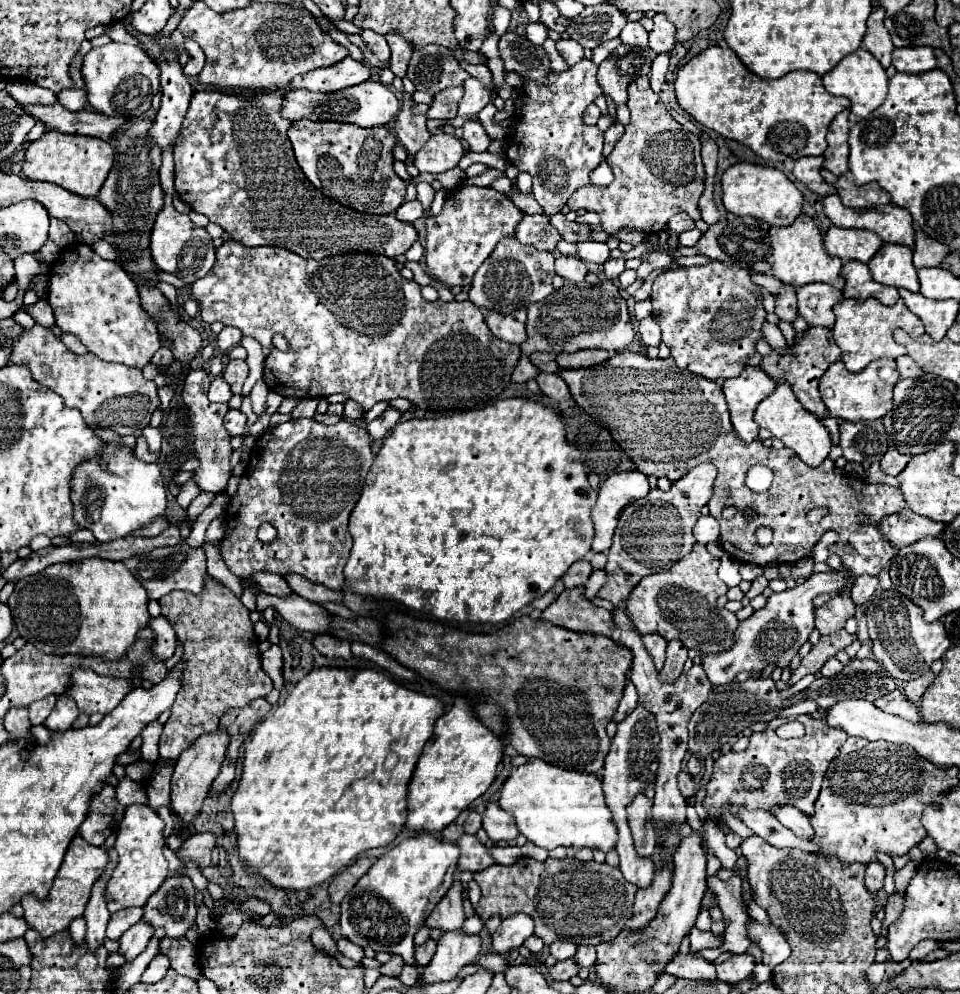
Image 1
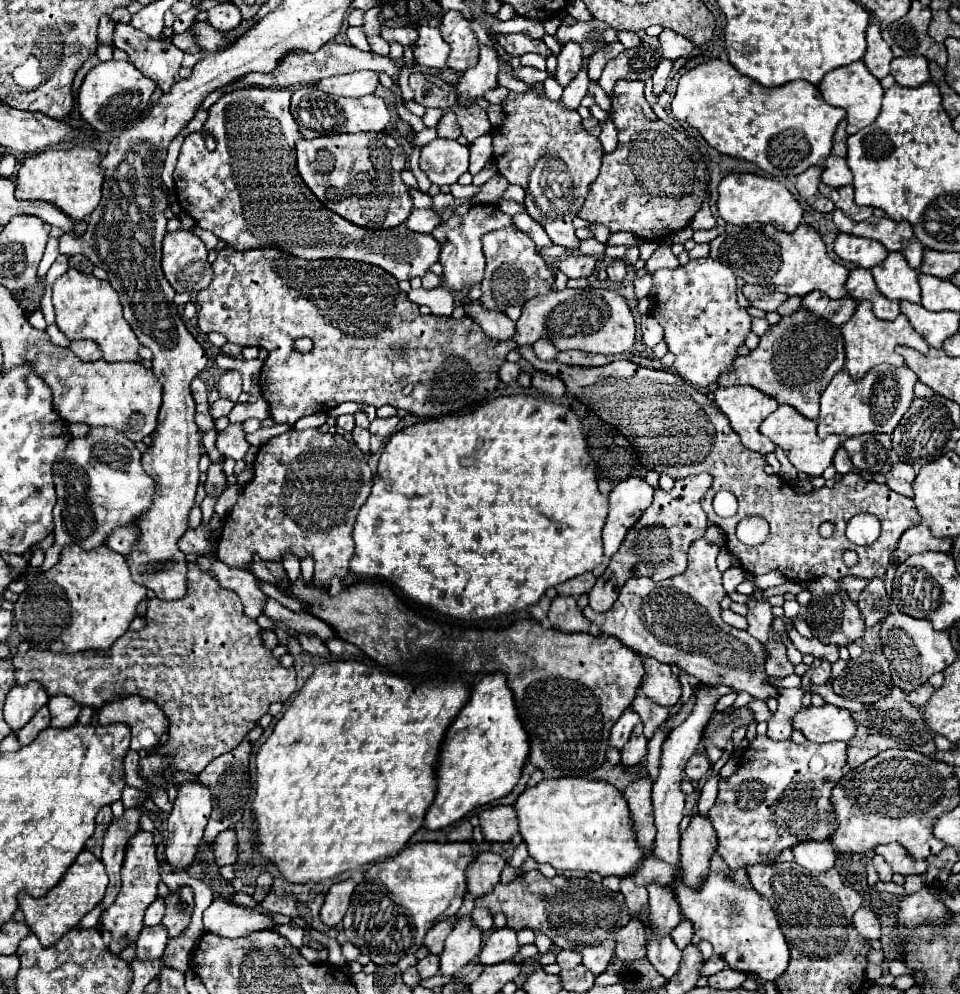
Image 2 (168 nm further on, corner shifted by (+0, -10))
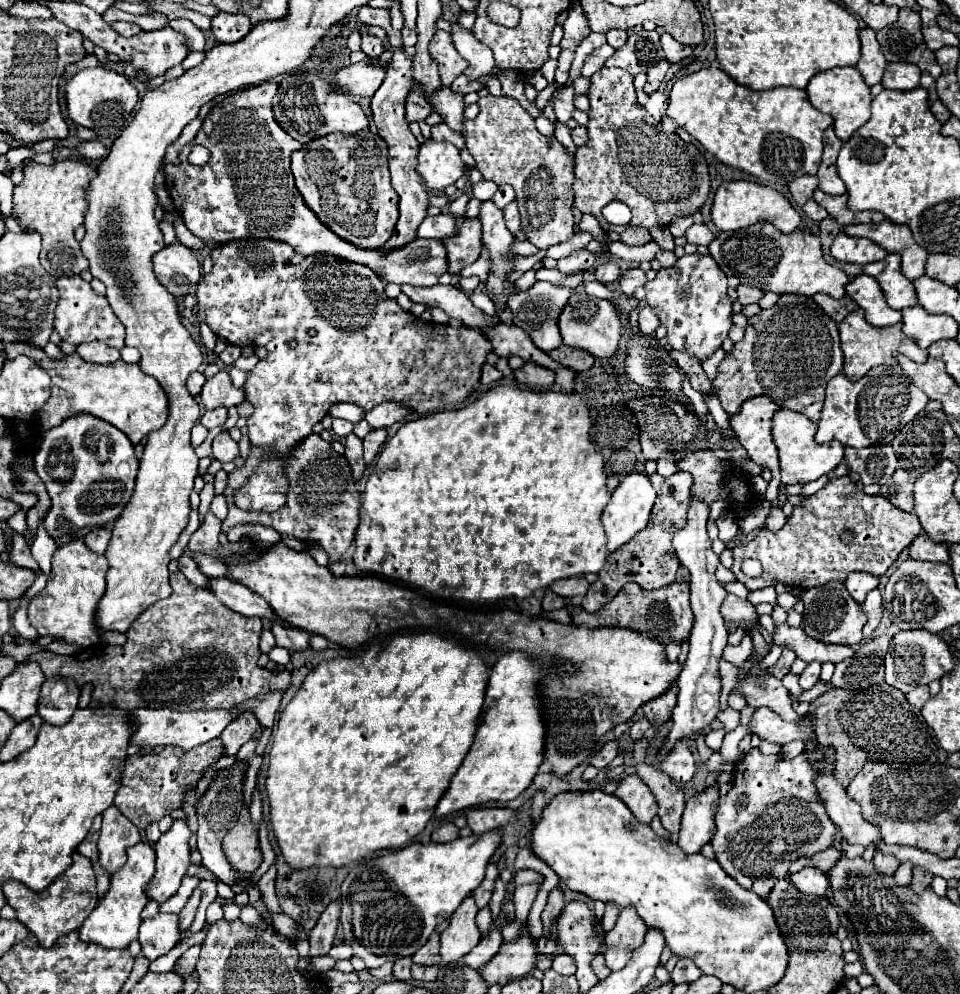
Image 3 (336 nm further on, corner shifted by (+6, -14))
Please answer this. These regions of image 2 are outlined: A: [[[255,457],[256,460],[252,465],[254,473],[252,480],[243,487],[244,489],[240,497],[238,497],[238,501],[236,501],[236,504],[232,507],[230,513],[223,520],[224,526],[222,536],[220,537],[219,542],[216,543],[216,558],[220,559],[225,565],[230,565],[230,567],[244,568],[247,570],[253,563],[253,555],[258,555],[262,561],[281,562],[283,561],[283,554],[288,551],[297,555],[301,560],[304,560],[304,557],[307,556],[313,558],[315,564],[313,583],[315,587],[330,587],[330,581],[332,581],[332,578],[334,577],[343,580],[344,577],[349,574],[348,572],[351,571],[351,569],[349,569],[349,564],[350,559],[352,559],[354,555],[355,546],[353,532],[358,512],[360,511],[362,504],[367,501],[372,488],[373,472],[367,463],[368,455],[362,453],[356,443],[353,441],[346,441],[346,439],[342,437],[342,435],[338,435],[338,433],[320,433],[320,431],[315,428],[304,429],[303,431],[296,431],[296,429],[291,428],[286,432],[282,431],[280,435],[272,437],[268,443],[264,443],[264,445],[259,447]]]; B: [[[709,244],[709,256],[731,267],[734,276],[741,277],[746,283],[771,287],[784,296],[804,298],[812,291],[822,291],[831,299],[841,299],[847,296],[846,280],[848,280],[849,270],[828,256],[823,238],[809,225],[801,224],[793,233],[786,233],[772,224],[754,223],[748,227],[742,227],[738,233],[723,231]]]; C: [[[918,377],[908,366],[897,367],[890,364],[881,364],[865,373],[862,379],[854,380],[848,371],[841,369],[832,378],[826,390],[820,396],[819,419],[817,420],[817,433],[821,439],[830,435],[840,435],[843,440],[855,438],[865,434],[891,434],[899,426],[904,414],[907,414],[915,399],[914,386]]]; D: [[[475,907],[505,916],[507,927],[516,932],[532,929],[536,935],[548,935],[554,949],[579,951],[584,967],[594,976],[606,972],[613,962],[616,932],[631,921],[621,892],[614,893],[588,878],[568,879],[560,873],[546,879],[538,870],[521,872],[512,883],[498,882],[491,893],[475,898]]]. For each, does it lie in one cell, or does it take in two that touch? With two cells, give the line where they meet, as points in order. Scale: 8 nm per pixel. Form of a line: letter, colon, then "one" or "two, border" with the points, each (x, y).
A: one
B: one
C: one
D: one

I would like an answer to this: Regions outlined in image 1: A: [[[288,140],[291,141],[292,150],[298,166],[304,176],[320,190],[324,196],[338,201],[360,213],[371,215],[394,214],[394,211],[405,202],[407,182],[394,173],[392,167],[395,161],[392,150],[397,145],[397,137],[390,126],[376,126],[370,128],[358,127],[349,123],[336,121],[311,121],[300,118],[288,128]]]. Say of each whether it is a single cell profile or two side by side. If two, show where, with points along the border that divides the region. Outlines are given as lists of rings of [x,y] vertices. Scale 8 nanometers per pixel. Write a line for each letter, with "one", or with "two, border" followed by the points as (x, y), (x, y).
A: one

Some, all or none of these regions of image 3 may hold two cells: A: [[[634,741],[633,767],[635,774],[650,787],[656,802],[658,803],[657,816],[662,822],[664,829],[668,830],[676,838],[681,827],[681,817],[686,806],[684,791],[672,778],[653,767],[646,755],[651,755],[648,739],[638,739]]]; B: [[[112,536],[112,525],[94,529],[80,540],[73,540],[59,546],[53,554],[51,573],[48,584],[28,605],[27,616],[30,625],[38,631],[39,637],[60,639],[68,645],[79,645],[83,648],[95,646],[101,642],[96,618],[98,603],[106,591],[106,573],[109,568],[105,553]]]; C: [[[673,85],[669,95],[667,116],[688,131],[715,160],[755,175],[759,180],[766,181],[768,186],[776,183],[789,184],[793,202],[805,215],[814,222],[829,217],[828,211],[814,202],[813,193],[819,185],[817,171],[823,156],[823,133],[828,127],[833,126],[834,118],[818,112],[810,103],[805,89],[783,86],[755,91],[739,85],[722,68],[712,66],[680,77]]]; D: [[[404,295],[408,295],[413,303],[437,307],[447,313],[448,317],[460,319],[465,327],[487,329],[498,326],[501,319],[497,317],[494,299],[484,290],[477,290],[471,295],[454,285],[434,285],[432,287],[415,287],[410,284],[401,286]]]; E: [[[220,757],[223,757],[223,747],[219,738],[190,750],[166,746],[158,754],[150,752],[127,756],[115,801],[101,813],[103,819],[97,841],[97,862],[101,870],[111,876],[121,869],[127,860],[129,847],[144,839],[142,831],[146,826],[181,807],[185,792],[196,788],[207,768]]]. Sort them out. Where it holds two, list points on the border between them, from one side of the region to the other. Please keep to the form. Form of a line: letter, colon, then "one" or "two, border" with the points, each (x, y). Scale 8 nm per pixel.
A: one
B: two, border (82, 539), (89, 548), (104, 555)
C: two, border (816, 176), (806, 173), (788, 183)
D: two, border (469, 295), (469, 300), (475, 306), (489, 316), (495, 315)
E: two, border (113, 803), (127, 817), (142, 830)

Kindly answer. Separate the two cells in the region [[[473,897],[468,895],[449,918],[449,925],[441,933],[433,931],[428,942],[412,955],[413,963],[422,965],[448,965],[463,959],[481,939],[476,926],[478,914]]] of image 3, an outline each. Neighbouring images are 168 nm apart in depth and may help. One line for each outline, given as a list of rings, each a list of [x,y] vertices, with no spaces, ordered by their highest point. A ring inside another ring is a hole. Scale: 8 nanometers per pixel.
[[[468,895],[450,916],[448,927],[440,933],[441,964],[448,965],[463,959],[478,945],[482,936],[475,923],[478,910],[473,897]]]
[[[433,931],[428,942],[411,956],[413,963],[441,966],[440,933]]]

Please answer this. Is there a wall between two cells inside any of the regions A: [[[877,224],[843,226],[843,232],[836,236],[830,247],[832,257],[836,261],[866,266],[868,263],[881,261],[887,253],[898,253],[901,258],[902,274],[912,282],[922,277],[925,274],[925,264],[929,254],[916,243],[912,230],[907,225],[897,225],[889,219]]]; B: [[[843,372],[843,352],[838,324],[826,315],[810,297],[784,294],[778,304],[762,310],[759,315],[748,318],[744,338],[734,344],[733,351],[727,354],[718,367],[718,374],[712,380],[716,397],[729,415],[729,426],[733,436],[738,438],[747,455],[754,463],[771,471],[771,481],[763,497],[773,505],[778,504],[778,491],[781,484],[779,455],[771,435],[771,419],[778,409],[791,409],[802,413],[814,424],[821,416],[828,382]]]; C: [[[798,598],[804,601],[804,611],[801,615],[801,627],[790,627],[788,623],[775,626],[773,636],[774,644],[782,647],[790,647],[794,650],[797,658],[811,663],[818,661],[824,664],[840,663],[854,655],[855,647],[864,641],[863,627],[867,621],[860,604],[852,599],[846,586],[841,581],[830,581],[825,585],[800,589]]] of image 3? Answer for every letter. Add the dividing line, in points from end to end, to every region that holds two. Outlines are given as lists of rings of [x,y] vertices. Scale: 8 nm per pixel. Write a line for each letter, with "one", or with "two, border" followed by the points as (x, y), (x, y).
A: two, border (843, 232), (850, 236), (869, 238), (887, 252)
B: two, border (780, 407), (769, 396), (756, 395), (748, 398), (736, 412), (729, 415)
C: two, border (800, 628), (821, 642), (847, 644), (854, 647)

